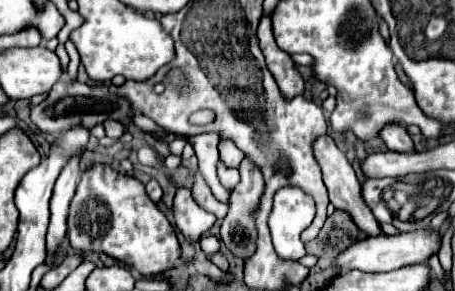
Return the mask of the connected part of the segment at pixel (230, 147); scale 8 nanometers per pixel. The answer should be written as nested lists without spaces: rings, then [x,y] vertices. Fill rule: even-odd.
[[[222,138],[220,144],[218,144],[218,152],[220,152],[220,160],[228,168],[238,168],[238,164],[242,162],[242,152],[236,148],[236,144],[232,140]]]

